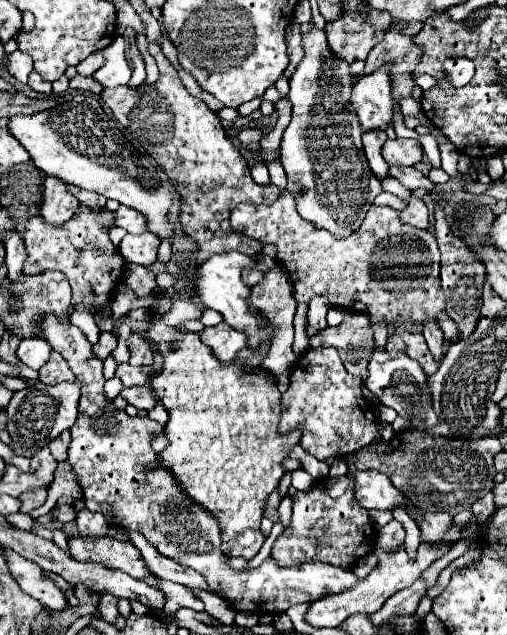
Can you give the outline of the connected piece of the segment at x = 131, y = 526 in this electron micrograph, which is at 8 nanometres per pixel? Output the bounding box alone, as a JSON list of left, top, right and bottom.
[42,316,356,616]

